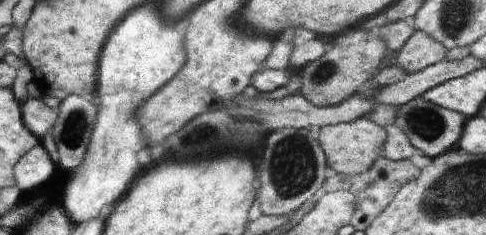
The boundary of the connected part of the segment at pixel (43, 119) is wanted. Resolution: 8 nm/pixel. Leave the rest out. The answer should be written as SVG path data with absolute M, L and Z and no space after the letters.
M33 98L23 106L24 121L43 140L51 130L55 129L60 118L58 109L47 106L40 98Z

